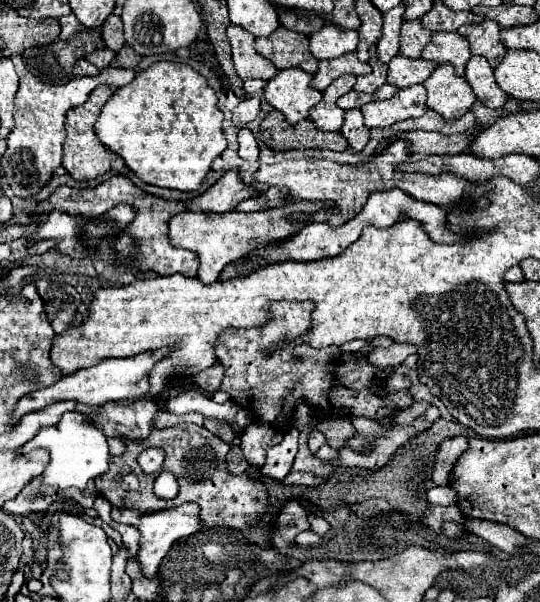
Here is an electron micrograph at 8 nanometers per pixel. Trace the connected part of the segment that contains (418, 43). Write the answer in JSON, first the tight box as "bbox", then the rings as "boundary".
{"bbox":[399,20,431,58],"boundary":[[[409,20],[401,26],[401,48],[399,48],[399,52],[407,58],[421,58],[421,52],[429,40],[431,40],[431,32],[425,30],[419,20]]]}

